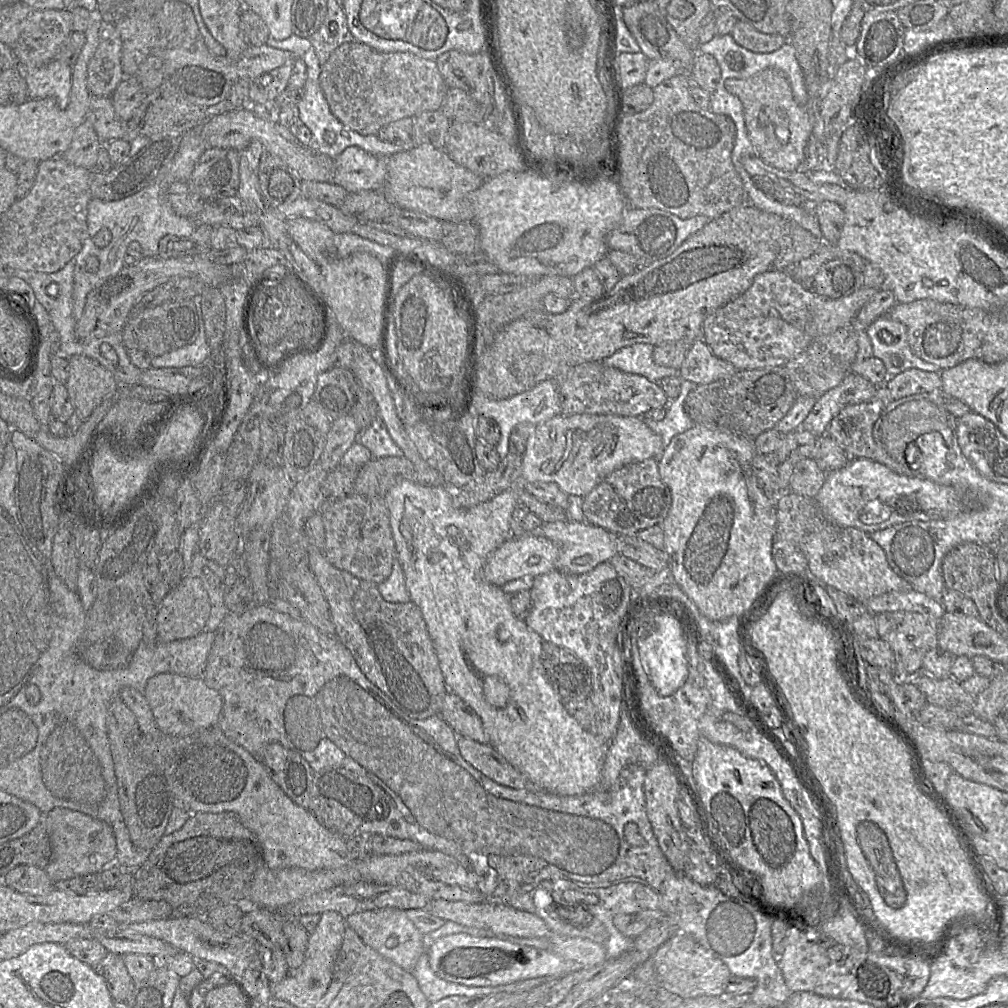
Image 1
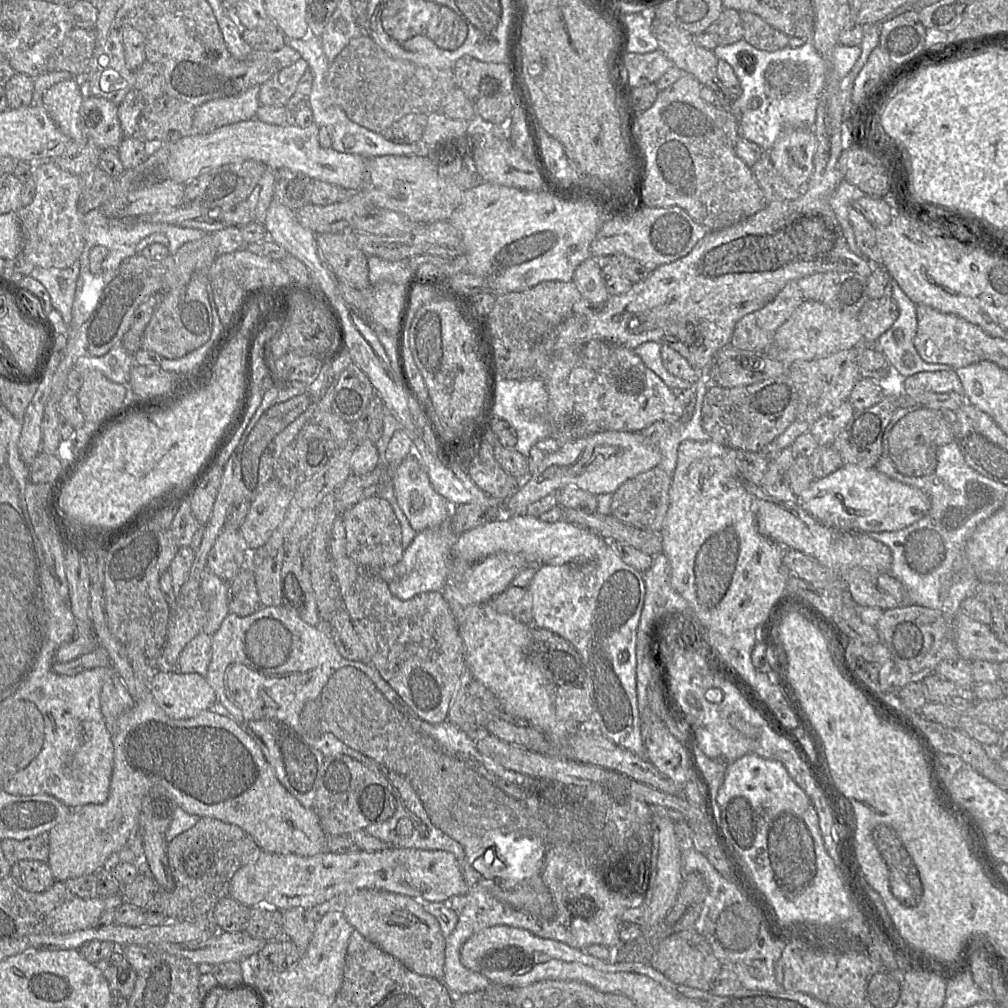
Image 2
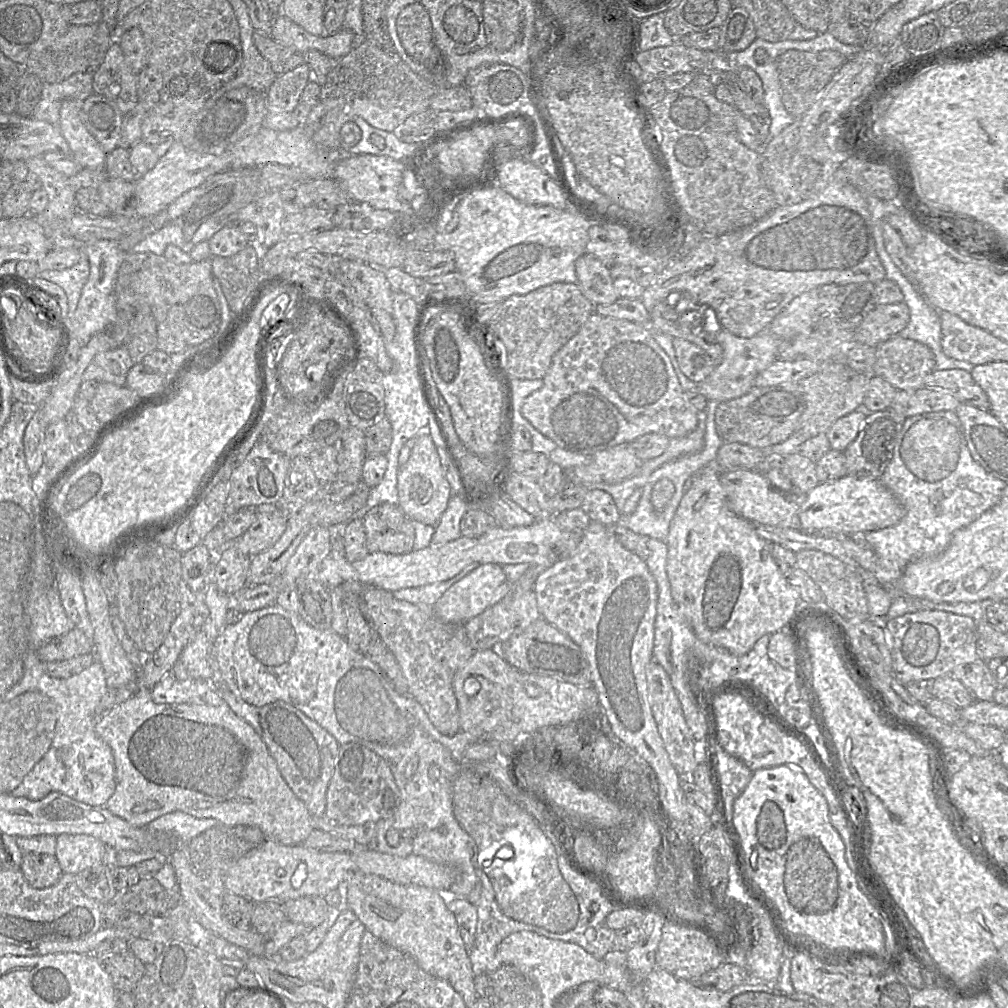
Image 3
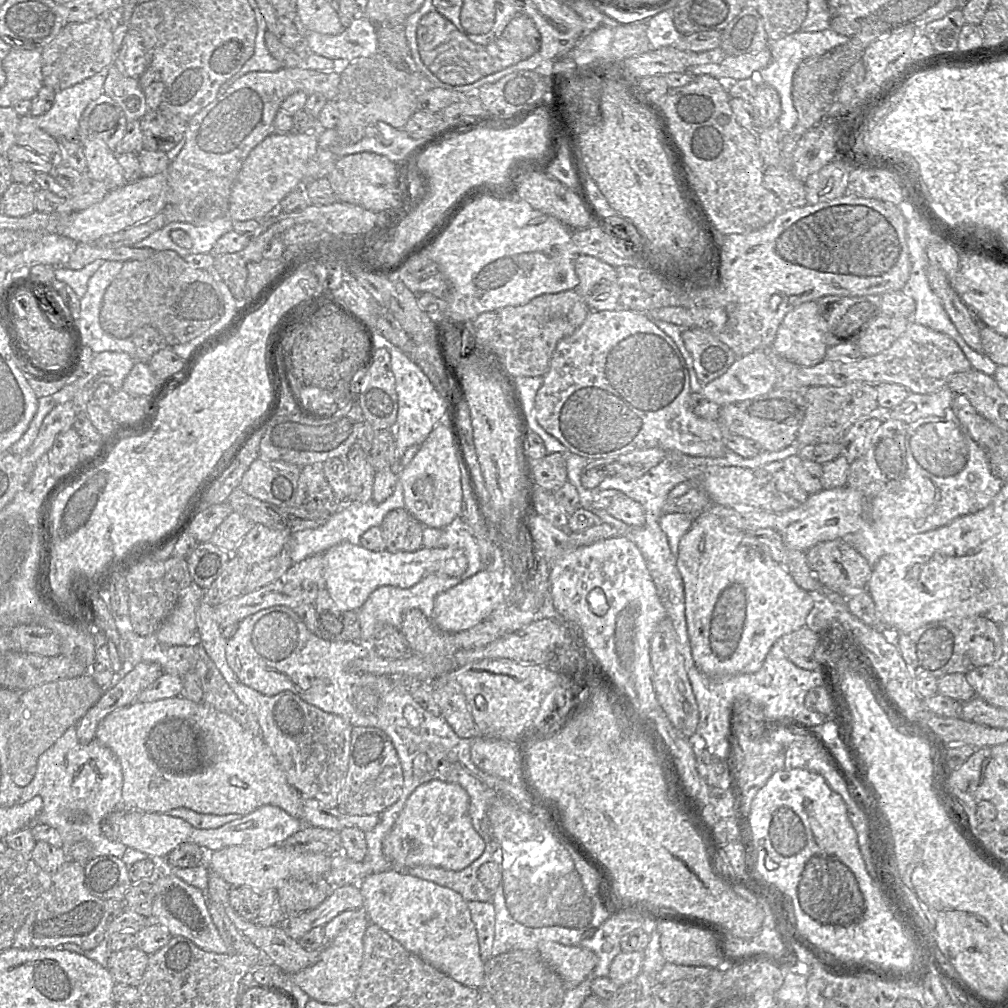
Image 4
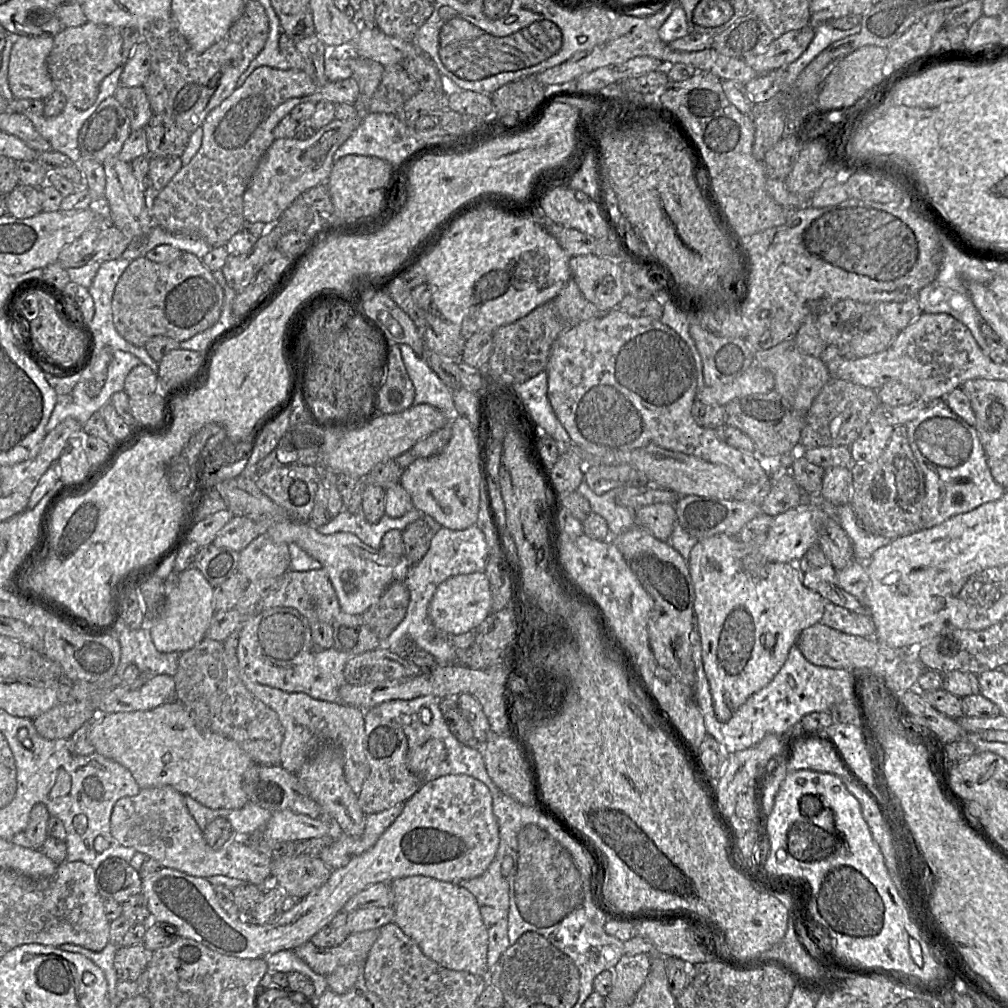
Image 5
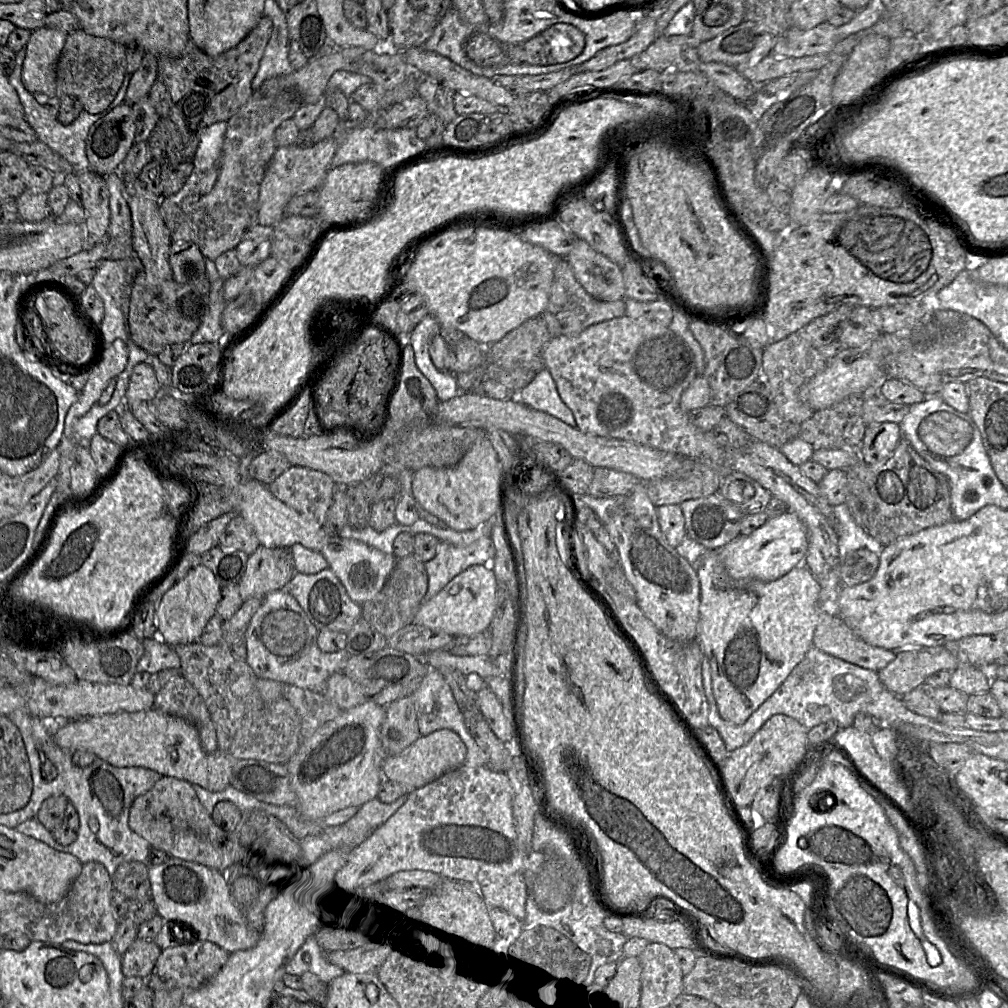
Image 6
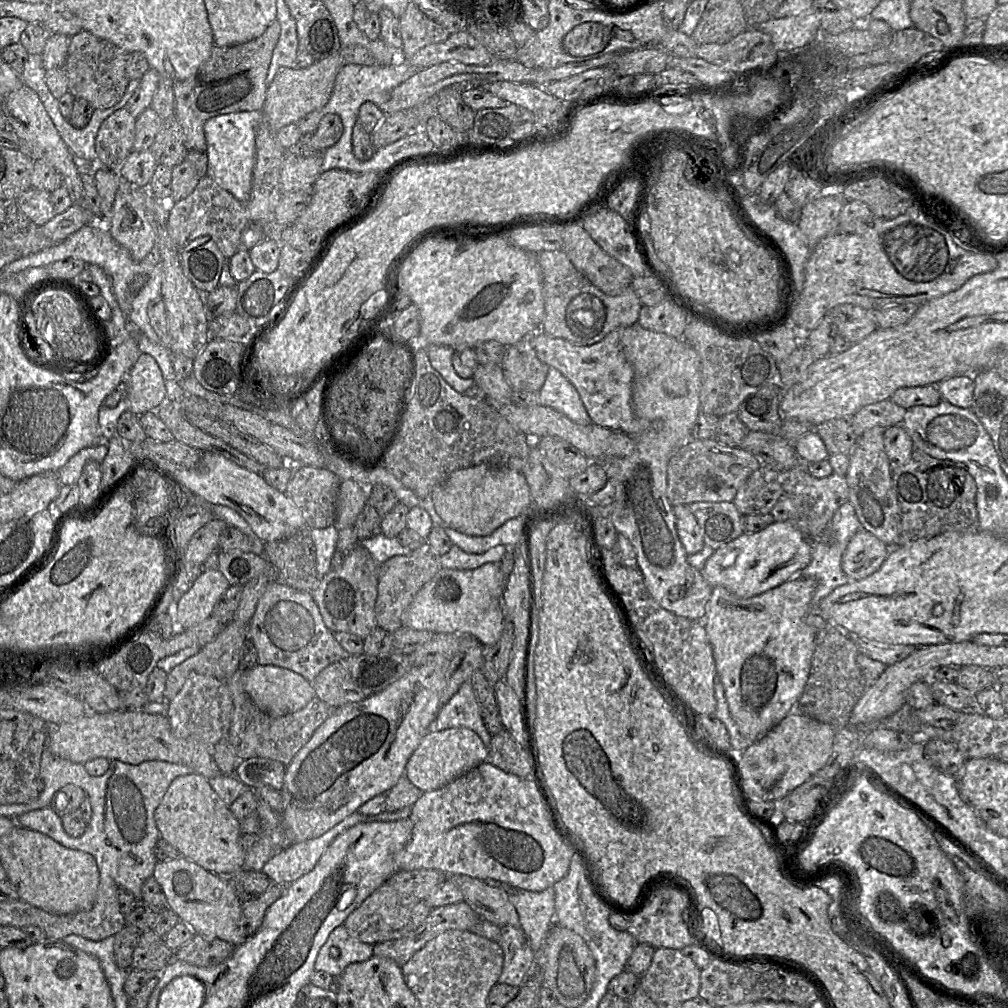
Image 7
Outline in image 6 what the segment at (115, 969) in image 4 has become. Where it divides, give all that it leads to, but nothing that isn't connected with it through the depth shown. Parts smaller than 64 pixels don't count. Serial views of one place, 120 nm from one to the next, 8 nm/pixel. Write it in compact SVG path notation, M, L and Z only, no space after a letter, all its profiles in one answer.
M135 940L121 958L125 978L147 979L152 973L162 949L153 941Z

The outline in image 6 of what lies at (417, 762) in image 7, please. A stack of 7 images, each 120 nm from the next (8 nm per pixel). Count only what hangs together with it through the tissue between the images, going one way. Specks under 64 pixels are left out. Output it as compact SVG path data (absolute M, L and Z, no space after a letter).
M442 729L426 736L420 736L400 755L386 757L381 774L383 780L390 780L416 790L441 775L460 768L465 761L466 753L467 748L459 735L452 730Z

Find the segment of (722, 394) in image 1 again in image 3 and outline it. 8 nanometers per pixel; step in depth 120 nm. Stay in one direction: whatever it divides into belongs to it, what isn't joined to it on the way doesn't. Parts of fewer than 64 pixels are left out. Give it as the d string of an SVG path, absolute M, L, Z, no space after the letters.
M799 383L753 387L746 394L718 403L715 411L716 431L724 443L742 443L764 449L784 442L797 428L804 409L802 387Z

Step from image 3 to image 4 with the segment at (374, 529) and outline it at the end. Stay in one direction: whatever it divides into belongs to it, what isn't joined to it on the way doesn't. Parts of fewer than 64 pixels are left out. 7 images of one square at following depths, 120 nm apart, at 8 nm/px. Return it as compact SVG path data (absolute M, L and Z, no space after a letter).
M405 508L387 513L379 528L386 550L414 552L422 548L423 525Z

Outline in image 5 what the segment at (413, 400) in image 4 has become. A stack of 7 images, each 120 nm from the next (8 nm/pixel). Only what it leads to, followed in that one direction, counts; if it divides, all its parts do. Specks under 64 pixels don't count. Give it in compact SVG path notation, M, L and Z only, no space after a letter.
M407 344L399 345L401 356L407 370L408 376L414 386L415 396L413 405L429 404L442 411L448 418L448 424L456 416L454 410L452 389L447 386L440 377L428 366L428 364L420 358L414 350Z

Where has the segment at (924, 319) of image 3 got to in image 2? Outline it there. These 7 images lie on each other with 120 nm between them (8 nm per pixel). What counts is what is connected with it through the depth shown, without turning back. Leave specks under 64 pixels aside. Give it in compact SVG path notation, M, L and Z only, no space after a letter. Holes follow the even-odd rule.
M892 279L891 285L892 298L897 304L899 315L892 327L884 332L875 344L867 345L881 352L890 365L905 377L924 371L952 370L949 365L928 363L920 357L914 346L914 338L917 332L916 304ZM905 354L911 355L913 366L907 367L904 364L903 356Z

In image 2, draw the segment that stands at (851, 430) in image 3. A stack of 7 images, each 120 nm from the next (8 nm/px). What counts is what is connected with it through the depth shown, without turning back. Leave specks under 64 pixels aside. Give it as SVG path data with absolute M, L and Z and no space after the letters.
M844 401L839 407L822 416L810 425L809 432L819 445L831 445L837 434L846 426L854 413L850 401Z

